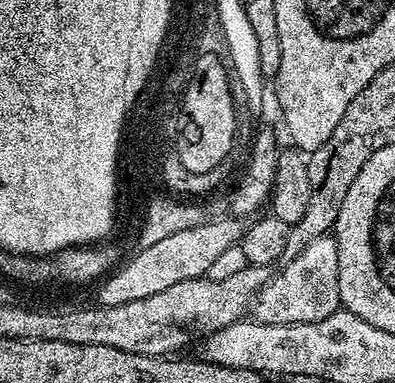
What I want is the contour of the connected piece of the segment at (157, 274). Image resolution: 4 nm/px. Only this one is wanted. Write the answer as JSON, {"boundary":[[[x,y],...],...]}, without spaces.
{"boundary":[[[213,217],[197,226],[175,231],[158,244],[141,245],[142,248],[136,255],[133,253],[123,265],[113,270],[95,287],[97,288],[95,301],[101,306],[130,304],[130,300],[142,300],[146,296],[154,296],[154,292],[162,292],[174,284],[182,284],[182,280],[205,277],[210,264],[214,264],[214,260],[222,252],[226,252],[226,248],[239,243],[242,233],[242,226],[239,226],[241,223],[235,217],[227,217],[216,219]]]}

